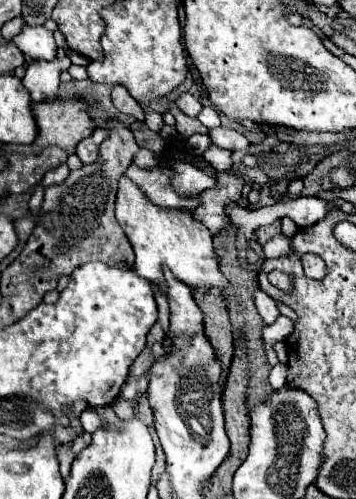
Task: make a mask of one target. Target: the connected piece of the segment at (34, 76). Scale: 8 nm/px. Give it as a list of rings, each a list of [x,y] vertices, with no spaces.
[[[69,57],[54,59],[54,61],[34,61],[26,67],[26,75],[22,79],[24,87],[30,91],[30,99],[34,103],[42,101],[56,101],[58,85],[60,85],[60,71],[72,65]]]

